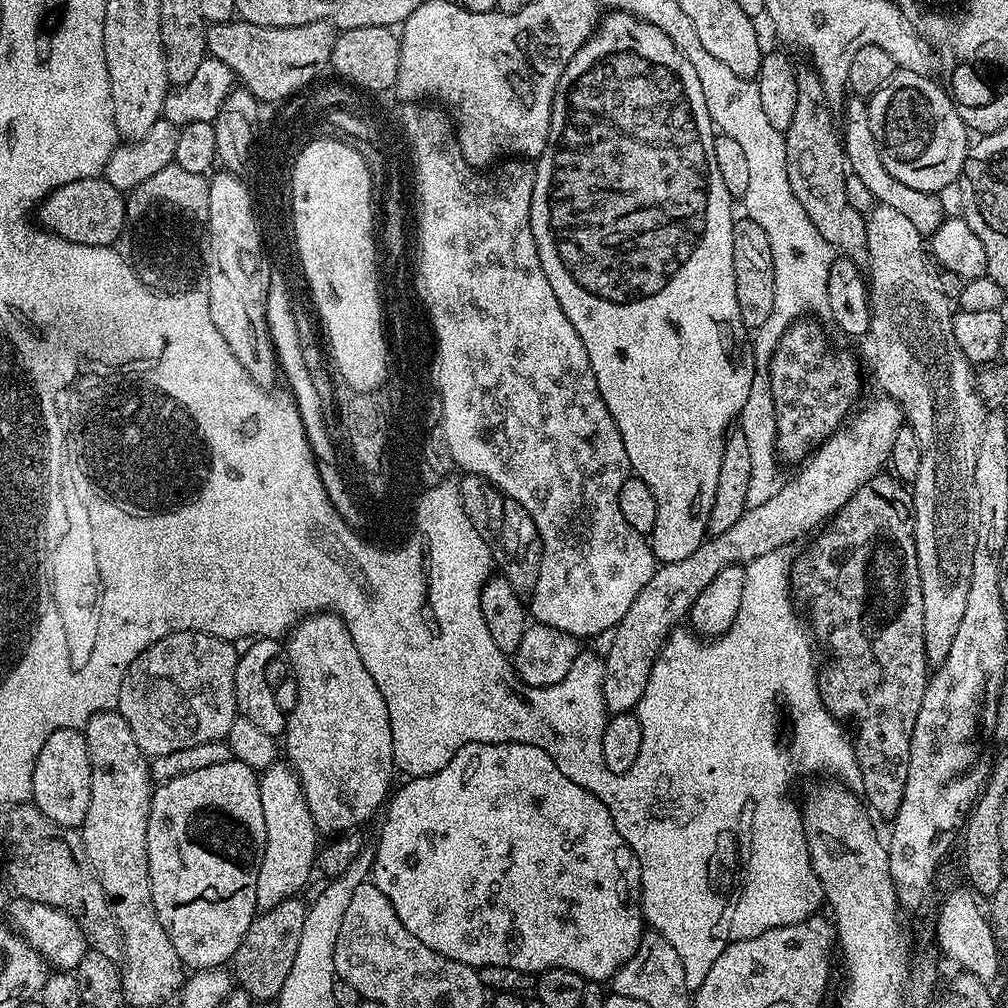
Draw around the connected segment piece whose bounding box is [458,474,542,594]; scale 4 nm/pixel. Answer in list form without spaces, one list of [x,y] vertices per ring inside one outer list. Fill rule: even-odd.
[[[464,474],[458,480],[462,506],[466,510],[466,516],[482,534],[487,542],[488,549],[492,552],[492,558],[499,575],[510,582],[515,592],[531,594],[540,577],[540,535],[534,526],[534,518],[530,518],[527,510],[514,498],[507,496],[502,490],[498,490],[481,476]]]

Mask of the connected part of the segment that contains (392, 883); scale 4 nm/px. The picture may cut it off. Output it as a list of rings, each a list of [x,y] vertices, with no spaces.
[[[467,744],[462,746],[462,750],[458,750],[454,754],[454,758],[450,758],[450,762],[446,762],[446,766],[442,766],[442,770],[438,770],[433,776],[414,776],[405,779],[403,782],[405,784],[400,789],[397,787],[387,801],[386,811],[383,813],[383,816],[385,815],[384,825],[380,828],[380,841],[374,844],[370,880],[371,883],[378,886],[378,890],[382,890],[382,894],[386,894],[390,906],[394,906],[394,914],[398,914],[402,926],[406,926],[406,930],[410,930],[410,934],[414,934],[414,938],[418,938],[418,942],[423,942],[425,946],[430,946],[430,950],[434,950],[446,958],[454,958],[458,962],[477,970],[486,966],[510,966],[514,970],[539,974],[546,971],[547,968],[561,968],[583,976],[585,981],[588,982],[611,981],[613,974],[627,960],[634,958],[634,954],[640,945],[640,939],[646,931],[644,909],[640,906],[640,863],[638,858],[634,854],[634,850],[630,850],[626,838],[622,838],[622,834],[618,834],[618,826],[614,826],[614,818],[606,811],[604,803],[594,794],[587,792],[582,786],[578,786],[578,782],[570,782],[570,778],[566,778],[566,774],[562,774],[562,770],[558,770],[558,766],[554,766],[554,758],[550,758],[550,754],[546,754],[546,750],[542,750],[533,744]]]

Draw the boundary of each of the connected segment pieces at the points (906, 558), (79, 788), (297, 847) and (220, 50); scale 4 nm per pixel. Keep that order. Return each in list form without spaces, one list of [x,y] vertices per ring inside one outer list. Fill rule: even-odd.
[[[881,474],[875,476],[874,478],[870,478],[857,492],[855,492],[852,497],[850,497],[850,499],[846,501],[846,503],[844,503],[844,505],[842,505],[839,512],[837,512],[836,515],[832,517],[827,527],[825,527],[823,531],[821,531],[819,535],[815,537],[815,539],[817,538],[817,540],[809,546],[808,553],[806,553],[805,556],[797,562],[797,564],[795,561],[795,563],[791,565],[790,586],[794,591],[795,599],[799,601],[801,605],[803,605],[802,603],[804,603],[805,606],[808,607],[808,616],[806,612],[806,620],[807,623],[810,625],[811,635],[815,637],[815,639],[818,641],[818,644],[818,639],[820,639],[821,646],[824,647],[826,651],[828,651],[828,665],[826,665],[825,668],[823,665],[823,667],[821,667],[818,672],[818,683],[820,686],[820,697],[822,698],[822,702],[826,706],[826,710],[831,714],[831,716],[833,716],[833,718],[843,722],[845,725],[850,726],[850,728],[852,724],[853,730],[856,731],[856,737],[854,736],[854,743],[856,746],[856,757],[858,758],[858,766],[860,767],[860,779],[858,781],[858,784],[859,787],[864,787],[864,792],[862,791],[863,799],[866,801],[867,807],[871,809],[871,811],[875,813],[877,817],[879,817],[878,815],[880,815],[885,816],[885,818],[891,818],[898,814],[898,806],[902,806],[902,794],[904,793],[904,791],[906,791],[906,770],[908,769],[908,763],[910,762],[910,738],[914,734],[914,722],[918,718],[918,710],[922,706],[922,694],[926,694],[926,686],[928,685],[928,677],[930,675],[930,665],[928,663],[928,659],[926,658],[926,650],[924,649],[924,631],[922,630],[922,582],[920,581],[920,575],[918,574],[916,531],[914,530],[914,526],[912,525],[914,513],[910,507],[910,492],[909,489],[905,487],[903,483],[901,483],[901,481],[893,478],[891,475],[888,475],[889,477],[887,475],[888,474]]]
[[[79,728],[54,730],[54,734],[42,742],[42,750],[38,750],[38,758],[34,762],[31,803],[58,826],[79,829],[90,804],[91,773],[90,754],[86,750],[83,731]]]
[[[274,763],[263,769],[259,778],[262,814],[266,818],[266,846],[258,870],[256,907],[263,910],[301,895],[304,883],[312,876],[312,867],[315,869],[318,864],[318,829],[291,764]]]
[[[233,18],[208,24],[206,29],[207,55],[218,62],[226,62],[233,77],[238,78],[248,93],[265,105],[279,105],[303,93],[315,76],[322,75],[324,71],[327,73],[338,35],[338,29],[331,20],[306,22],[302,26],[258,26]]]

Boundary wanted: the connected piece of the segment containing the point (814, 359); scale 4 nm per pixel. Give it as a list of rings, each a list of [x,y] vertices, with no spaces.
[[[801,318],[788,325],[766,369],[774,398],[776,454],[781,461],[803,461],[814,446],[823,444],[845,423],[844,415],[860,392],[860,368],[855,358],[828,348],[823,330],[812,320]]]

